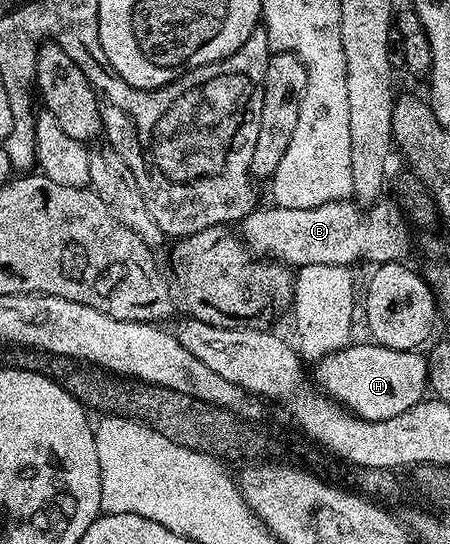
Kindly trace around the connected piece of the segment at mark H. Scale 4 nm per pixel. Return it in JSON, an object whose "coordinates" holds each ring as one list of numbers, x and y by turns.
{"coordinates":[[371,340,358,342,315,363,316,382,329,399,335,400,345,411,371,422,390,420,390,416,398,416,398,412,406,412,406,408,425,401,430,387,428,359,423,353,377,346]]}

